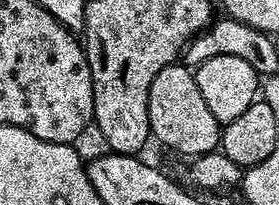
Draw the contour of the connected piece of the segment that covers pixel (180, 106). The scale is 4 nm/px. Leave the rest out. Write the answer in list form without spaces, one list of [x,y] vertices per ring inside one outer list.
[[[181,62],[168,65],[156,73],[152,89],[148,89],[148,117],[150,133],[162,142],[163,148],[179,151],[187,157],[197,157],[217,152],[220,147],[220,125],[200,94],[191,68]]]

